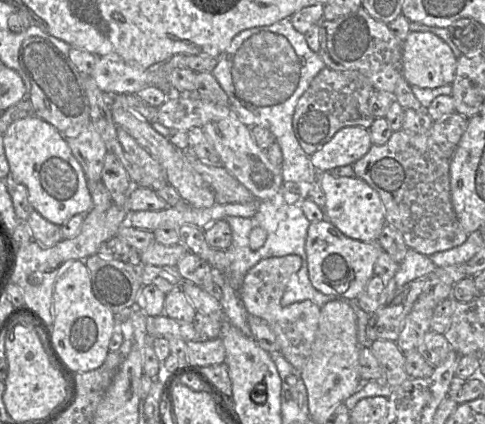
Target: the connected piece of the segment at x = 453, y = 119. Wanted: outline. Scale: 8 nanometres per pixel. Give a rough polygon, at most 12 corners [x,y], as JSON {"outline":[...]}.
{"outline":[[468,120],[394,131],[352,165],[428,257],[469,236],[450,163]]}

